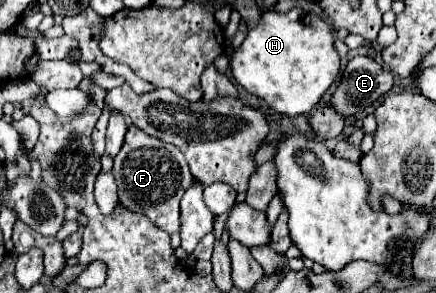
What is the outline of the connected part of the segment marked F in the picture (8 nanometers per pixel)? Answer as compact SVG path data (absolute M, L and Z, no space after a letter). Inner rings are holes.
M131 125L125 135L125 143L115 157L113 175L119 187L121 205L137 213L145 213L159 229L167 233L179 231L179 201L185 189L193 183L193 175L189 173L187 161L177 147L163 143L161 139L149 137L145 131Z

